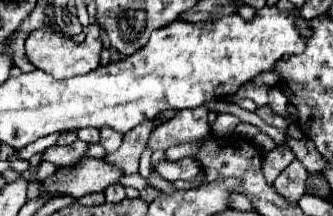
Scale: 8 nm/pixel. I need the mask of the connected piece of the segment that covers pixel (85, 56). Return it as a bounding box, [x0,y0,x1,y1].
[26,25,102,79]

